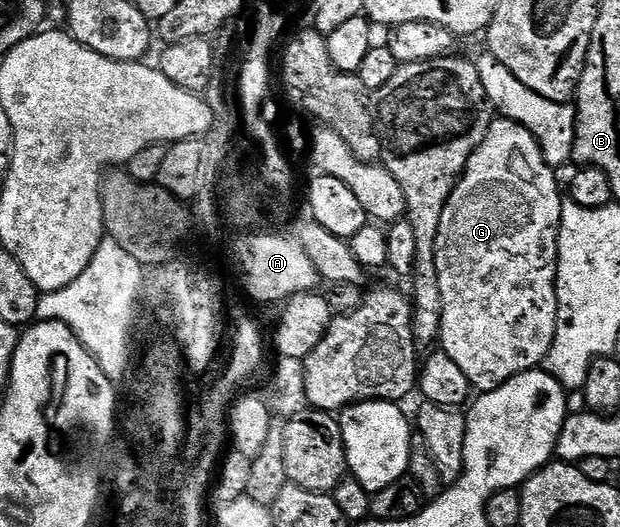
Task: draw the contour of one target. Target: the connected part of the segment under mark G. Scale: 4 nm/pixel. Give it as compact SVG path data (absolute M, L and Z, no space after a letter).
M495 117L491 121L488 132L484 136L484 140L480 144L480 148L476 148L476 152L472 152L472 156L468 160L468 164L464 168L464 172L458 178L458 183L454 185L452 196L448 196L448 204L444 204L444 216L440 216L440 228L436 232L436 240L434 241L434 263L436 264L436 280L440 284L440 300L442 301L442 333L440 335L441 353L447 354L452 358L454 363L460 368L460 372L464 372L464 376L468 376L471 387L475 391L485 392L500 388L508 380L512 380L512 376L524 373L525 370L532 370L541 367L545 363L548 352L552 348L552 340L556 336L556 316L558 315L558 301L556 300L556 276L558 275L558 229L560 228L560 216L562 215L563 195L558 195L558 178L555 167L547 164L542 150L538 146L537 140L528 128L522 127L520 124L513 122L512 119Z

